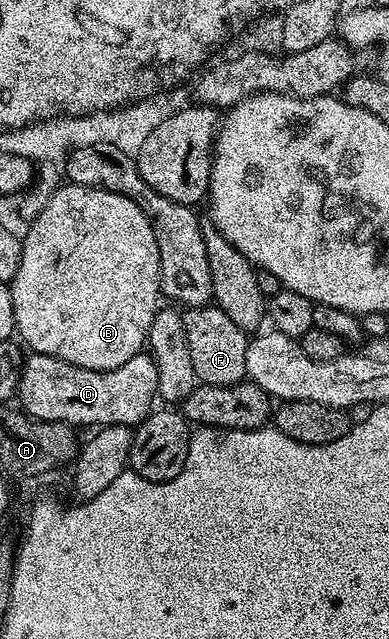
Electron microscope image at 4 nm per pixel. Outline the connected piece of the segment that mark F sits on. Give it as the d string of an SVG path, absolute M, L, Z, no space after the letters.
M213 303L201 305L195 309L186 309L182 313L182 322L184 323L184 335L188 339L188 355L192 355L194 376L199 382L204 384L235 385L246 377L245 351L248 334L240 327L236 327L236 323L232 323L232 319L228 319L228 315L224 315L224 311L220 311L217 305Z

